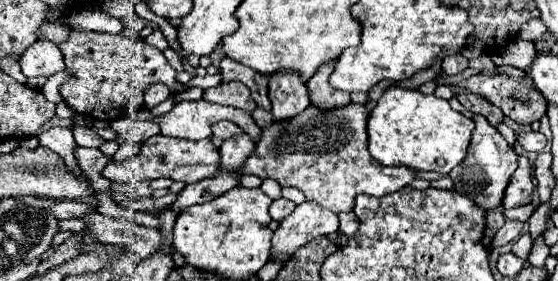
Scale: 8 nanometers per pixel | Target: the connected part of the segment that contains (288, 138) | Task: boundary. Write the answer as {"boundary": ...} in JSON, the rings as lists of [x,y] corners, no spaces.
{"boundary":[[[349,104],[345,108],[335,110],[317,110],[309,106],[303,114],[299,114],[293,120],[285,122],[273,122],[271,126],[263,128],[263,138],[257,142],[255,152],[247,160],[247,174],[255,174],[261,180],[273,178],[283,186],[299,188],[307,200],[317,202],[319,206],[341,214],[341,212],[353,212],[355,198],[359,194],[369,196],[385,196],[391,192],[397,192],[403,186],[409,186],[417,172],[407,166],[383,166],[379,164],[367,150],[367,110],[361,104]]]}

